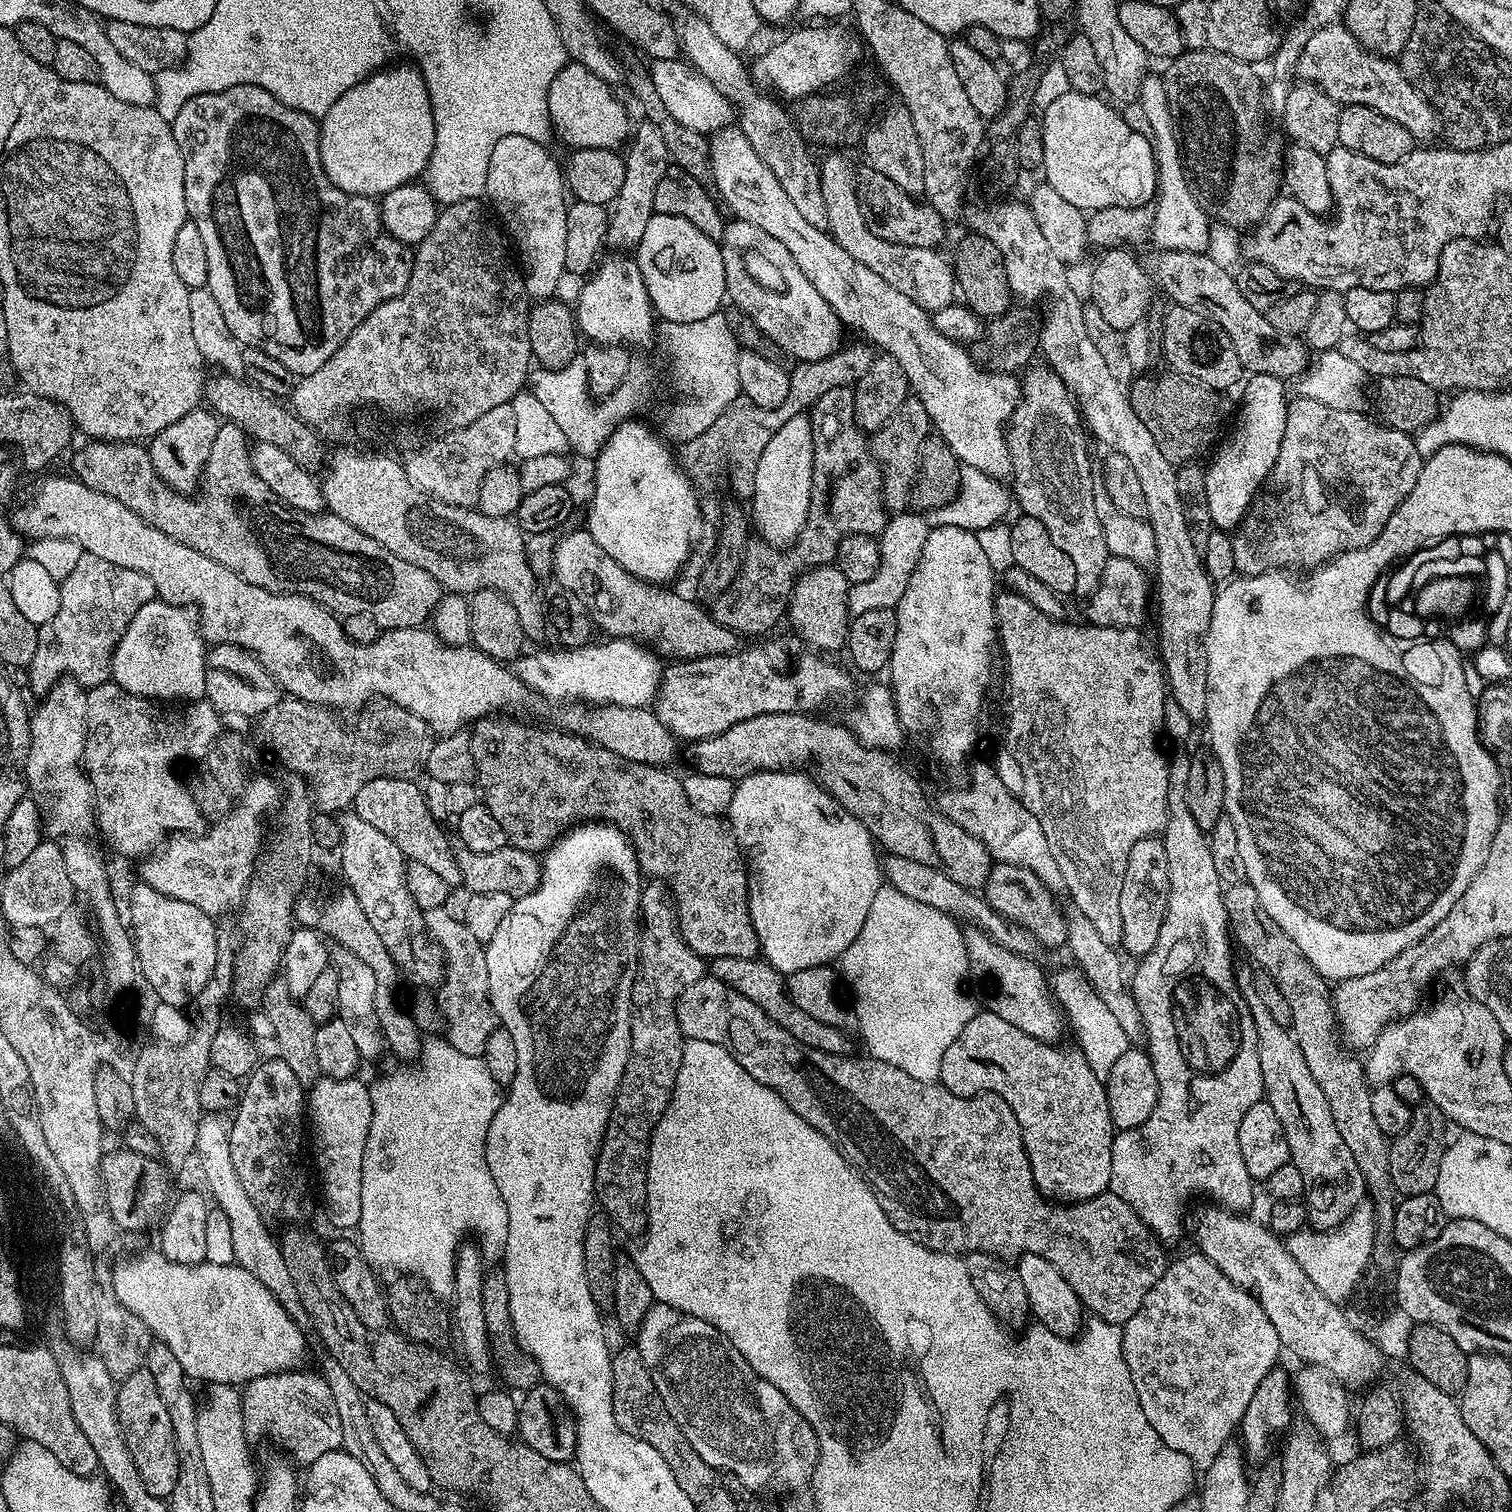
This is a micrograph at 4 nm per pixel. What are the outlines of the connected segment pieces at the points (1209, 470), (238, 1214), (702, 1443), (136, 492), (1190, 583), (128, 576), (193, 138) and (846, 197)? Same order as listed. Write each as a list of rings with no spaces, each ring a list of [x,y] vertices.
[[[1253,372],[1243,381],[1244,401],[1240,404],[1240,421],[1229,434],[1228,441],[1226,436],[1215,449],[1216,457],[1212,465],[1207,465],[1204,473],[1206,506],[1210,506],[1210,518],[1217,529],[1232,530],[1239,525],[1248,513],[1248,507],[1256,499],[1256,493],[1264,487],[1264,481],[1272,472],[1282,446],[1290,403],[1290,396],[1284,393],[1284,384],[1281,377],[1261,372]]]
[[[208,1114],[195,1125],[196,1149],[195,1155],[200,1156],[200,1168],[204,1171],[204,1180],[208,1183],[208,1188],[212,1191],[211,1199],[215,1207],[225,1212],[229,1219],[231,1229],[231,1241],[234,1248],[234,1260],[241,1268],[254,1274],[258,1282],[262,1282],[272,1291],[274,1298],[287,1310],[292,1319],[300,1322],[305,1319],[306,1313],[300,1295],[298,1286],[294,1286],[294,1278],[290,1278],[290,1270],[286,1270],[286,1258],[282,1258],[277,1237],[272,1237],[272,1232],[267,1228],[265,1217],[250,1202],[250,1194],[242,1186],[238,1178],[238,1170],[234,1170],[234,1162],[230,1158],[230,1142],[228,1141],[229,1129],[226,1127],[223,1119],[215,1115]]]
[[[656,1302],[653,1303],[651,1310],[640,1324],[640,1330],[634,1338],[634,1347],[642,1354],[642,1362],[646,1362],[646,1366],[652,1372],[654,1386],[658,1386],[658,1394],[662,1394],[662,1402],[666,1402],[666,1406],[670,1410],[670,1418],[674,1418],[674,1422],[678,1422],[678,1426],[682,1426],[682,1434],[686,1434],[690,1446],[694,1446],[694,1450],[698,1450],[698,1454],[702,1454],[702,1458],[706,1458],[706,1462],[710,1462],[710,1466],[737,1476],[754,1494],[760,1494],[763,1488],[769,1488],[772,1492],[805,1491],[804,1493],[807,1493],[809,1491],[812,1474],[816,1471],[818,1455],[814,1430],[800,1417],[798,1410],[786,1398],[786,1394],[782,1394],[782,1390],[778,1390],[778,1386],[766,1382],[766,1378],[757,1376],[756,1371],[750,1366],[750,1362],[746,1362],[744,1355],[717,1328],[710,1326],[702,1318],[694,1318],[688,1312],[679,1312],[674,1306]]]
[[[220,424],[210,458],[204,467],[199,494],[173,490],[160,477],[158,470],[154,470],[147,447],[136,442],[88,442],[73,458],[71,471],[75,479],[90,486],[90,490],[98,490],[98,494],[106,494],[122,502],[126,510],[138,514],[138,518],[154,526],[154,530],[162,530],[166,538],[174,538],[174,542],[190,546],[190,550],[198,550],[198,554],[206,554],[206,558],[226,566],[226,570],[234,570],[234,574],[241,576],[248,584],[271,592],[308,596],[336,614],[345,612],[348,616],[369,616],[380,630],[427,625],[440,604],[440,583],[429,572],[422,570],[422,566],[402,562],[402,558],[378,546],[374,538],[354,530],[350,522],[331,514],[299,512],[297,508],[283,504],[268,489],[266,482],[262,482],[262,478],[252,471],[252,457],[246,448],[244,452],[244,440],[246,433],[237,424]]]
[[[1080,334],[1080,368],[1074,364],[1076,360],[1072,360],[1074,352],[1068,356],[1068,346],[1045,346],[1042,354],[1049,362],[1047,365],[1063,379],[1064,385],[1080,401],[1081,415],[1089,433],[1106,445],[1109,451],[1125,454],[1141,480],[1146,497],[1147,519],[1156,540],[1154,564],[1158,566],[1160,600],[1159,655],[1166,684],[1173,703],[1192,721],[1203,721],[1208,701],[1207,643],[1216,588],[1203,567],[1201,551],[1190,536],[1184,501],[1178,492],[1176,468],[1158,449],[1155,431],[1139,418],[1127,389],[1107,369],[1102,354],[1095,349],[1089,336]]]
[[[84,552],[74,565],[74,570],[60,584],[60,605],[58,614],[50,618],[50,622],[39,625],[38,650],[34,650],[34,658],[29,662],[26,675],[28,684],[39,694],[47,694],[53,684],[61,678],[76,680],[85,689],[99,684],[107,684],[110,680],[110,665],[114,645],[124,631],[130,626],[132,619],[142,610],[142,606],[157,599],[156,587],[146,574],[138,570],[130,570],[121,564],[106,562],[106,558],[98,558],[94,554]]]
[[[239,84],[217,92],[203,92],[190,98],[170,121],[178,146],[184,151],[186,170],[186,202],[191,223],[198,226],[206,245],[208,293],[218,302],[222,318],[241,345],[261,348],[270,358],[278,358],[297,377],[314,374],[344,344],[344,340],[378,306],[401,296],[410,282],[413,249],[394,238],[384,228],[379,203],[371,196],[352,196],[334,186],[324,172],[320,157],[320,125],[317,117],[283,104],[262,86]]]
[[[828,156],[819,161],[822,198],[825,199],[828,215],[827,231],[862,266],[870,266],[878,278],[886,278],[890,286],[902,290],[919,308],[935,314],[940,308],[953,303],[956,284],[954,268],[931,248],[919,248],[916,244],[891,244],[878,238],[867,222],[863,220],[862,210],[857,200],[857,173],[852,173],[852,164],[844,156]]]

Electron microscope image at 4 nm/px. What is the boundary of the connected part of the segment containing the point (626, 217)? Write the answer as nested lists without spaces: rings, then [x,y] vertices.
[[[641,119],[639,123],[637,128],[635,125],[626,144],[626,149],[628,148],[628,152],[626,151],[624,156],[626,178],[622,178],[622,190],[618,190],[614,201],[614,211],[608,217],[606,244],[612,250],[632,250],[642,242],[642,234],[646,230],[650,218],[656,215],[654,190],[657,189],[658,182],[662,182],[662,174],[666,174],[666,170],[670,166],[665,141],[657,127],[646,119]]]

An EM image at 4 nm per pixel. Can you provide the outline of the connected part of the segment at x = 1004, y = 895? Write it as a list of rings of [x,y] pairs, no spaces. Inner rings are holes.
[[[993,863],[988,880],[983,886],[982,896],[998,914],[1024,927],[1044,948],[1067,945],[1067,915],[1056,901],[1055,891],[1045,885],[1038,874],[1032,873],[1022,865]]]

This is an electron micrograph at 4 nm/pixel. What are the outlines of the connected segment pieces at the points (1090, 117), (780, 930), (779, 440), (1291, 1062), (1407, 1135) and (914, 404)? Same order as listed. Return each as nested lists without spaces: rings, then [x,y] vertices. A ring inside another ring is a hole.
[[[1068,91],[1042,112],[1043,146],[1046,151],[1042,172],[1046,174],[1045,181],[1066,202],[1073,203],[1083,212],[1151,203],[1156,193],[1155,149],[1151,139],[1142,135],[1132,124],[1131,127],[1115,107],[1112,109],[1102,101],[1101,97]]]
[[[781,770],[778,772],[755,772],[744,777],[737,783],[734,790],[734,802],[730,802],[730,810],[726,817],[727,823],[736,836],[736,841],[741,846],[743,855],[746,857],[747,867],[752,871],[748,908],[752,924],[755,926],[756,936],[760,939],[763,959],[785,974],[806,970],[810,966],[828,964],[835,956],[836,959],[843,957],[850,942],[854,942],[854,938],[858,938],[858,930],[862,930],[862,922],[866,922],[866,914],[870,914],[870,902],[874,902],[874,894],[878,894],[878,890],[882,887],[882,864],[878,856],[876,860],[878,848],[874,843],[872,833],[857,816],[850,814],[825,788],[820,787],[811,775],[808,777],[803,776],[804,774],[800,770]]]
[[[804,414],[786,421],[778,431],[772,433],[770,442],[760,449],[758,470],[752,479],[754,492],[750,501],[750,524],[754,532],[756,527],[757,534],[766,543],[787,549],[799,539],[810,510],[813,462],[812,421]]]
[[[1241,975],[1238,984],[1243,989],[1244,1000],[1254,1018],[1258,1034],[1258,1062],[1260,1081],[1264,1084],[1264,1096],[1268,1104],[1274,1106],[1278,1122],[1282,1122],[1290,1162],[1298,1166],[1298,1171],[1302,1174],[1302,1200],[1308,1205],[1308,1224],[1324,1230],[1336,1228],[1348,1217],[1349,1212],[1363,1201],[1360,1199],[1365,1199],[1362,1170],[1358,1170],[1354,1154],[1350,1154],[1346,1142],[1342,1142],[1342,1134],[1338,1134],[1338,1126],[1334,1126],[1330,1102],[1326,1102],[1322,1086],[1314,1082],[1310,1066],[1306,1066],[1306,1058],[1302,1058],[1302,1050],[1296,1037],[1289,1029],[1278,1026],[1275,1018],[1266,1011],[1266,1006],[1262,1006],[1258,994],[1254,994],[1251,988],[1251,975]]]
[[[1425,1102],[1412,1108],[1410,1126],[1406,1126],[1402,1134],[1391,1137],[1388,1145],[1388,1169],[1393,1189],[1401,1197],[1422,1194],[1435,1189],[1439,1166],[1442,1165],[1446,1147],[1444,1124],[1446,1125],[1444,1111],[1431,1102]]]
[[[909,396],[871,437],[869,452],[882,469],[884,506],[893,515],[907,511],[911,505],[913,486],[920,472],[920,446],[931,432],[931,420],[925,404],[917,396]]]

